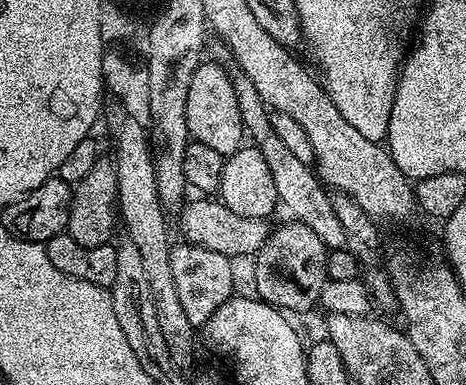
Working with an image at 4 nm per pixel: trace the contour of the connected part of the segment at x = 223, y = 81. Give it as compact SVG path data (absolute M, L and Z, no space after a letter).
M203 61L192 73L192 85L188 85L188 133L193 142L200 145L209 145L216 149L216 153L221 155L231 155L239 151L244 146L244 128L242 118L240 117L240 105L236 101L236 89L234 88L234 79L226 76L226 71L218 63Z

